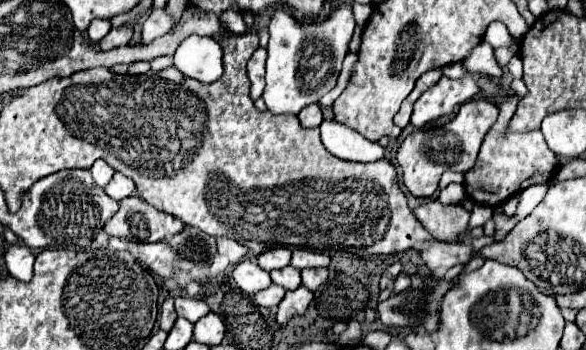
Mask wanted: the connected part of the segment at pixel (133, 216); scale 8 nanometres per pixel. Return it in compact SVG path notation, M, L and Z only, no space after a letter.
M138 196L120 202L120 210L106 222L108 236L120 236L134 242L160 242L182 232L184 224L176 216L156 210Z

